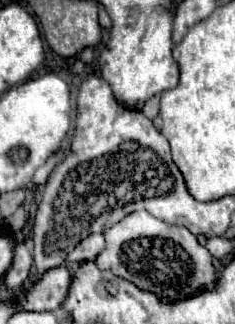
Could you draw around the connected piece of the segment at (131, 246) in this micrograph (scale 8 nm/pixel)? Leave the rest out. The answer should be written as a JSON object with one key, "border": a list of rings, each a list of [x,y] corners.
{"border":[[[135,211],[135,213],[127,215],[125,219],[121,219],[119,223],[115,223],[113,227],[105,229],[103,235],[105,235],[105,249],[95,259],[97,267],[101,267],[103,271],[113,271],[115,275],[135,283],[137,287],[141,287],[145,291],[157,293],[167,301],[189,297],[201,287],[211,289],[215,285],[215,267],[213,267],[211,253],[205,247],[201,247],[197,243],[197,237],[185,227],[175,227],[165,221],[159,221],[159,219],[151,217],[147,211]]]}

